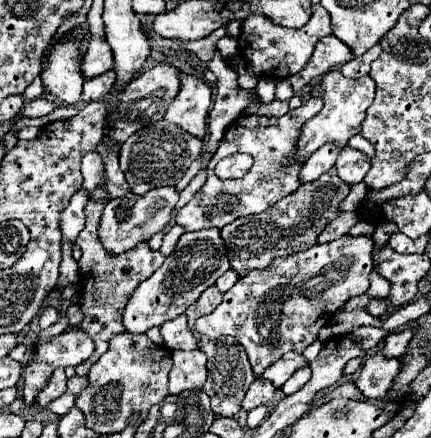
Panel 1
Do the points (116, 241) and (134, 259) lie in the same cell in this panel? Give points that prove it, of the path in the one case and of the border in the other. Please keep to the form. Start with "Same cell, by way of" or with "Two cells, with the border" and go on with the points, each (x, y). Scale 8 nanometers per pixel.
Two cells, with the border (98, 234), (99, 240), (103, 243), (103, 248), (106, 248), (107, 254), (110, 255), (129, 252), (129, 250), (135, 249), (136, 245), (146, 243)

